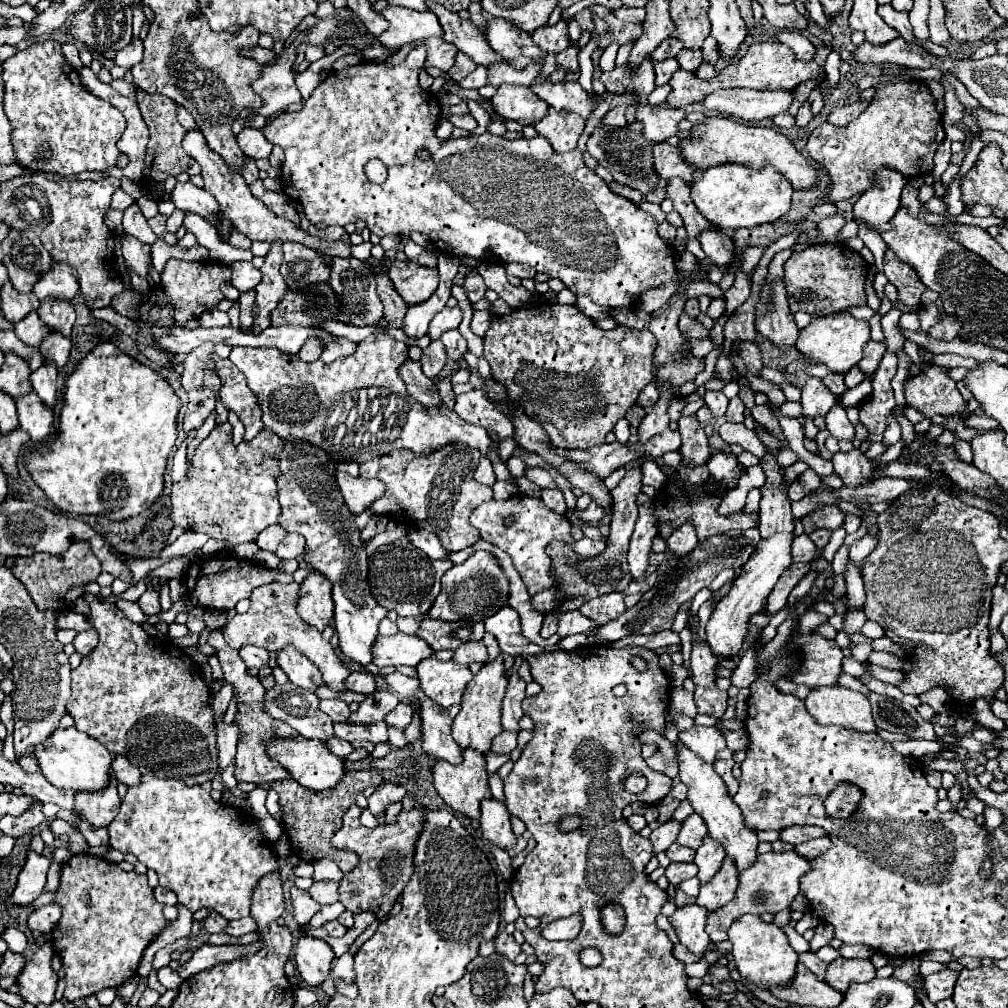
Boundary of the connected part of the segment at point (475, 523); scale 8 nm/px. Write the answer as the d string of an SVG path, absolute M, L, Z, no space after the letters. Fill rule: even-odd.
M515 494L507 500L491 500L491 502L483 502L483 506L477 506L475 510L471 510L471 518L469 518L471 526L479 530L481 538L495 544L497 548L505 550L511 560L515 570L519 572L523 584L529 590L529 596L535 596L543 590L549 590L551 586L555 586L555 574L553 574L553 564L551 558L545 554L545 546L551 540L563 540L567 542L575 554L579 554L581 558L595 558L599 552L605 550L605 540L591 540L591 538L583 538L579 542L575 542L571 538L571 524L565 516L549 510L541 498L531 498L525 494ZM507 516L515 516L515 524L511 528L503 526L503 518Z

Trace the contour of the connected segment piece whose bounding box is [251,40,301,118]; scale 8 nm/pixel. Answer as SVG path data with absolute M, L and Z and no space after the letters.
M293 40L293 44L277 56L277 62L273 66L265 66L261 78L251 84L253 90L263 98L263 108L259 108L257 114L273 118L281 114L289 104L301 102L301 94L295 86L295 74L291 72L291 64L297 56L295 48L299 44L299 40Z

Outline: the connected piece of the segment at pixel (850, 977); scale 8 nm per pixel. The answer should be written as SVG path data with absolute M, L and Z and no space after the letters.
M837 958L827 966L827 976L825 982L833 986L839 992L847 992L851 984L855 982L869 982L875 978L877 968L871 964L871 960L847 960L847 958Z

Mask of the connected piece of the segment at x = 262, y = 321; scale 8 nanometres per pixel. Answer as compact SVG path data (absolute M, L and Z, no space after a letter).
M271 242L271 248L269 248L269 252L265 256L265 264L261 266L263 280L255 288L257 290L257 300L255 300L257 316L255 316L255 322L253 322L255 332L269 326L269 314L277 306L277 302L281 300L281 296L285 292L285 280L283 280L283 276L279 272L281 262L283 262L281 242Z

